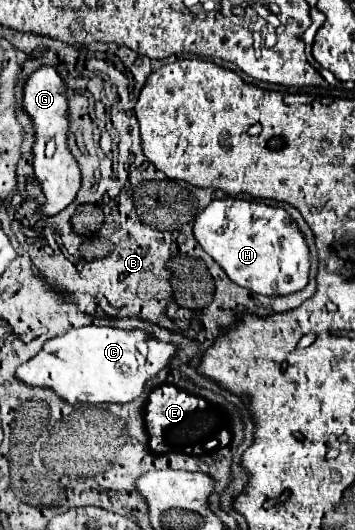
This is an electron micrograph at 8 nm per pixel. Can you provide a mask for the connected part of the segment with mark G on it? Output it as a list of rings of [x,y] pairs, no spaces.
[[[42,66],[36,72],[32,72],[24,82],[24,98],[22,98],[22,110],[30,116],[34,124],[34,176],[40,182],[42,188],[42,204],[38,212],[42,216],[54,216],[60,210],[64,210],[70,202],[74,202],[76,192],[80,188],[80,168],[66,148],[66,132],[68,132],[68,102],[66,102],[66,86],[58,72],[52,66]]]

